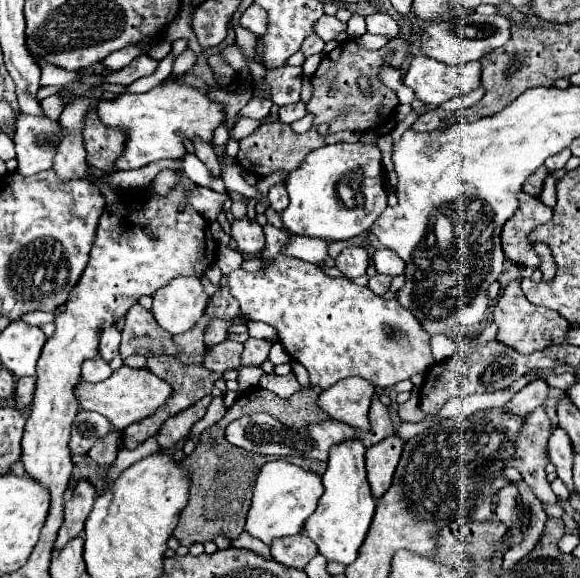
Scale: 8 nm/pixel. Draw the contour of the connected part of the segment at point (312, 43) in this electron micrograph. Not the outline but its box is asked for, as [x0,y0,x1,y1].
[301,35,325,57]

